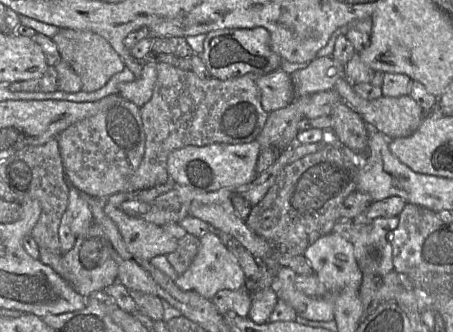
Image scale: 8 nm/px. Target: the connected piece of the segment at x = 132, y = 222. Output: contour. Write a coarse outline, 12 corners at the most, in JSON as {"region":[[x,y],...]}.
{"region":[[107,201],[104,212],[139,259],[166,256],[178,239]]}

